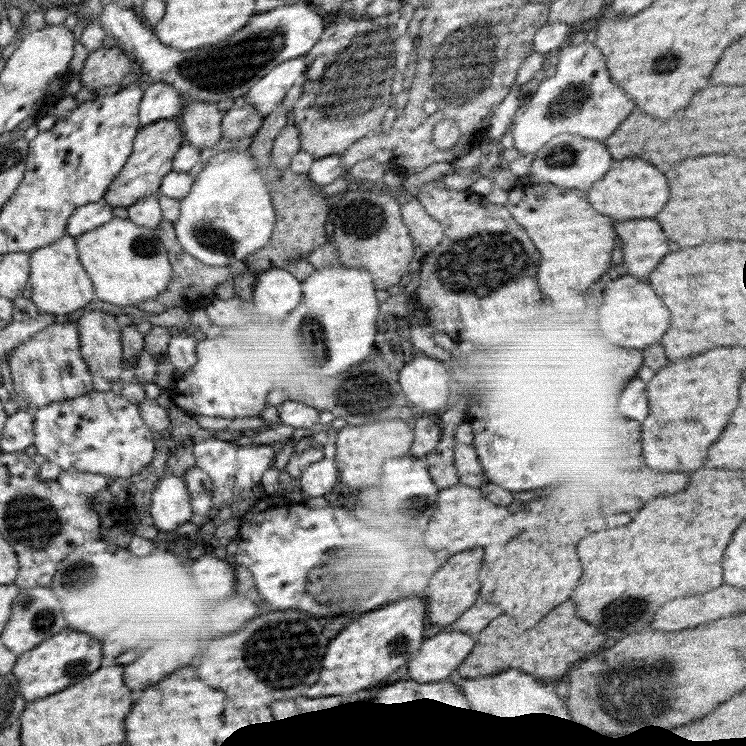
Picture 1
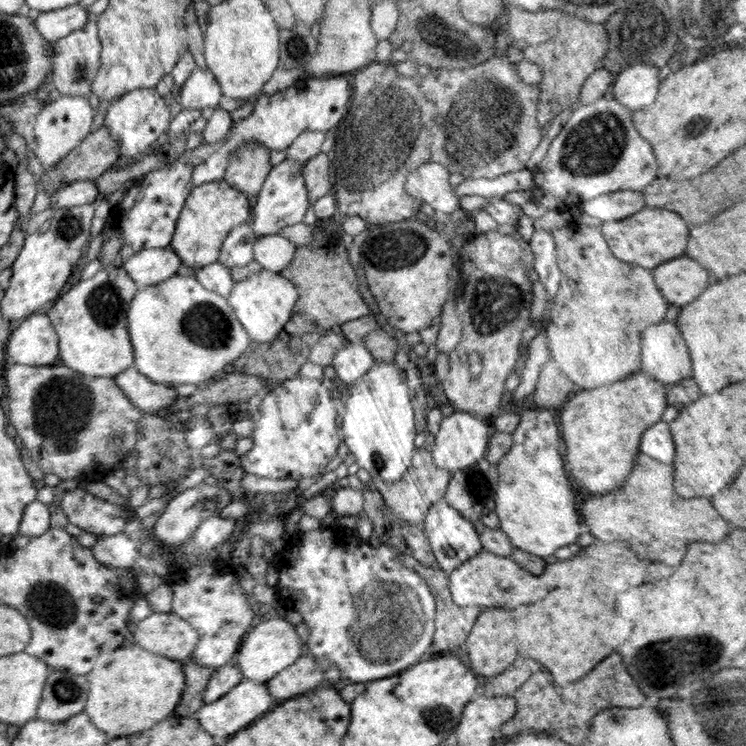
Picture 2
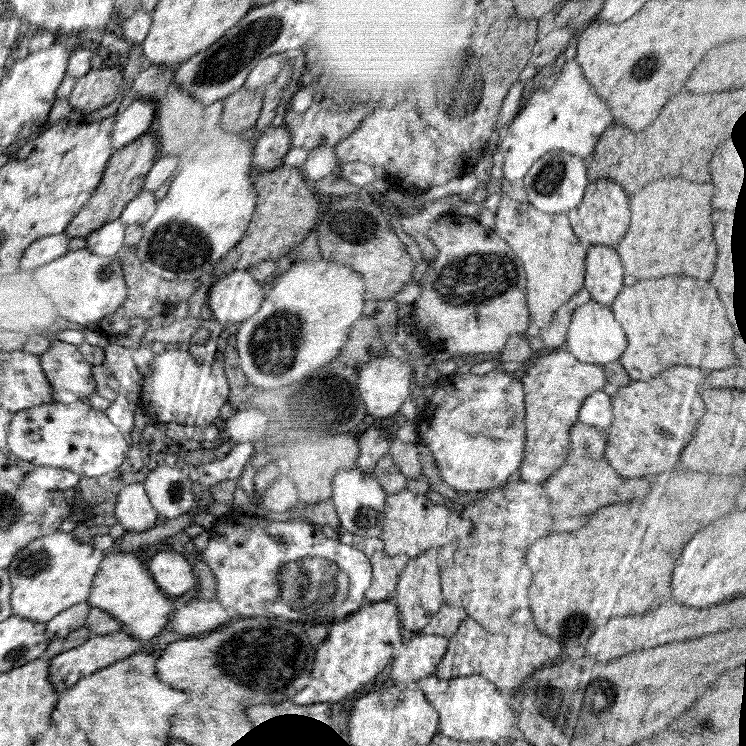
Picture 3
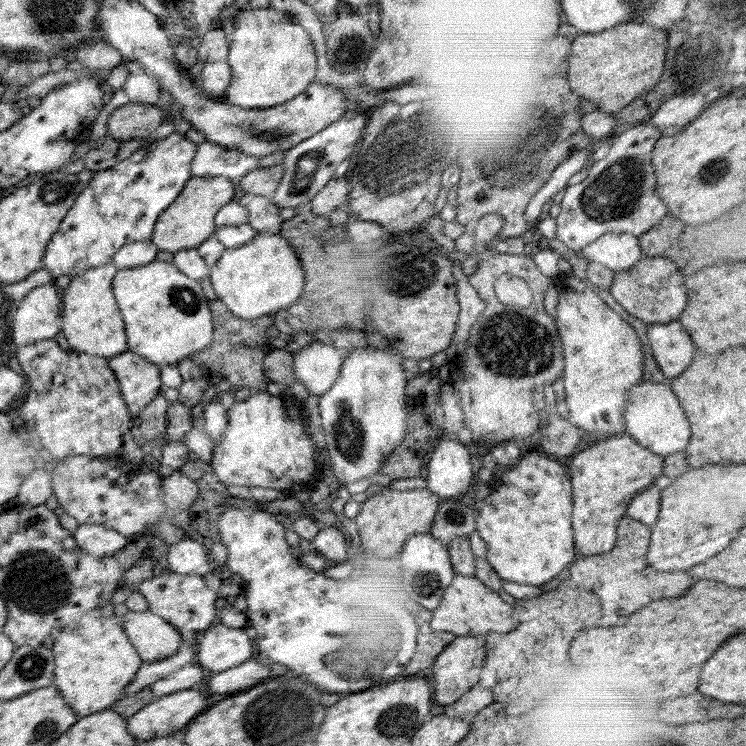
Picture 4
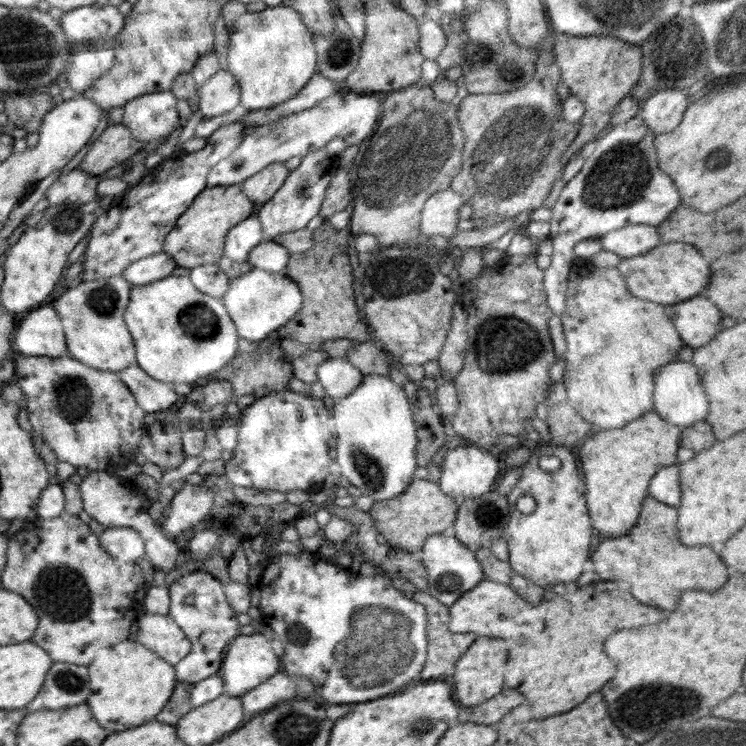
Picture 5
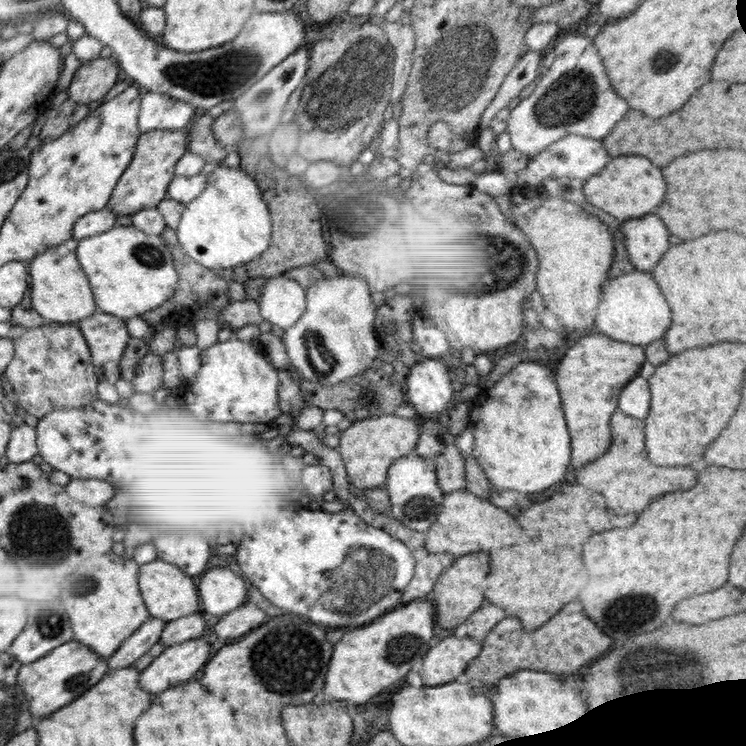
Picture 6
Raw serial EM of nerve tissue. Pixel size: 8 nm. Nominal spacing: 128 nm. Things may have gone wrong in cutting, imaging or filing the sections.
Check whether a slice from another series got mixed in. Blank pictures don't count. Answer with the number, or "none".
none

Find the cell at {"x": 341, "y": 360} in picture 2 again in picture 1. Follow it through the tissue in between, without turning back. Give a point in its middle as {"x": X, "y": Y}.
{"x": 276, "y": 292}

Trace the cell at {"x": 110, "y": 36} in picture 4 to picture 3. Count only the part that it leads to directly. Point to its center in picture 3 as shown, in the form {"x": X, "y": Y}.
{"x": 218, "y": 71}

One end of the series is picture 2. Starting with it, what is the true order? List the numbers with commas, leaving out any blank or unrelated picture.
2, 5, 4, 6, 1, 3

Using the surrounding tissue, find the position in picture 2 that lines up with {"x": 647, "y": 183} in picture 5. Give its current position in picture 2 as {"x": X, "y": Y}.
{"x": 622, "y": 152}

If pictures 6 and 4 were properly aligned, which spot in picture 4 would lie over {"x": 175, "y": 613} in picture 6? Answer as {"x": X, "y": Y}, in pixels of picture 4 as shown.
{"x": 163, "y": 664}

